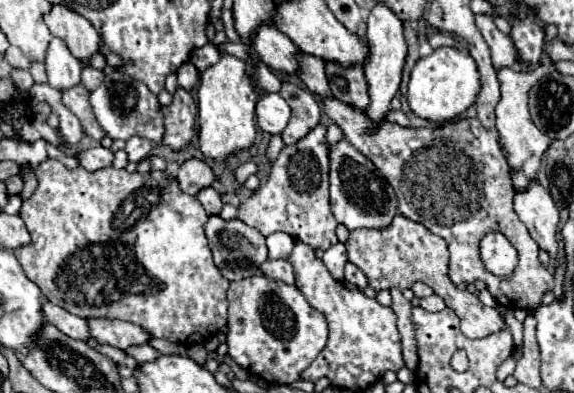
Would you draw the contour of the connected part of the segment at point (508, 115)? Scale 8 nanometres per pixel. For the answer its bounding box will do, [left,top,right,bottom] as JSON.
[495,63,556,189]

